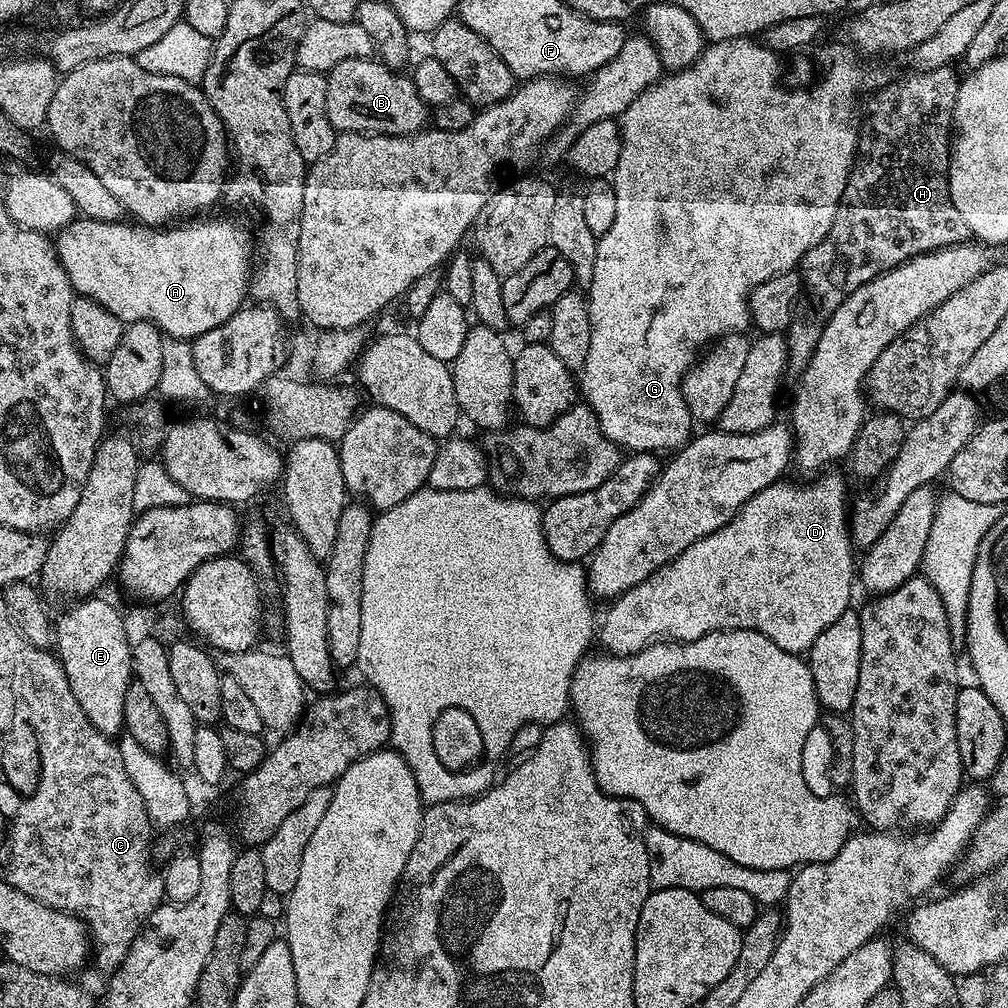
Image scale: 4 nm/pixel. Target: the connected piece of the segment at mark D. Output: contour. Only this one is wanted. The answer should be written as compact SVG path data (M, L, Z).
M828 470L815 478L809 479L812 480L809 484L777 482L766 486L766 490L754 494L754 498L750 498L750 502L743 504L734 514L734 518L730 518L730 522L726 522L726 526L714 530L714 534L706 534L706 538L698 538L694 542L694 546L686 546L686 550L682 550L682 554L678 554L678 558L674 558L658 571L652 572L650 578L638 582L638 586L634 586L630 590L626 590L621 596L616 597L607 605L608 613L605 614L604 620L602 616L598 624L598 640L599 643L600 640L604 643L603 651L614 656L633 656L634 653L641 652L655 640L660 642L683 642L697 640L711 632L754 630L758 634L770 638L770 642L774 642L774 646L782 646L782 650L797 654L807 653L808 649L814 646L814 638L818 638L818 634L822 634L822 630L826 630L826 626L830 626L830 622L842 618L842 614L849 611L851 604L848 603L852 600L852 584L854 588L854 577L858 572L857 557L852 557L854 541L850 535L848 492L844 489L843 478L832 471L836 470Z

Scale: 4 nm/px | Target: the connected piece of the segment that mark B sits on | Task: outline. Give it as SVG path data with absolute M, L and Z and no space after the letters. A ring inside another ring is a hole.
M350 58L346 62L338 62L338 66L327 73L327 78L326 114L337 133L366 132L374 136L410 136L429 123L429 105L418 98L418 90L411 75L395 68L387 68L379 59Z

